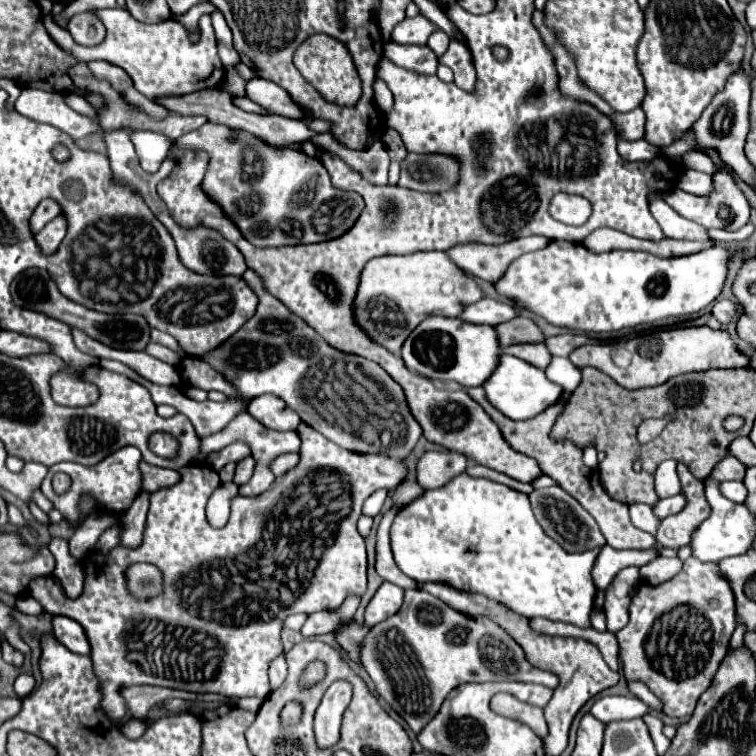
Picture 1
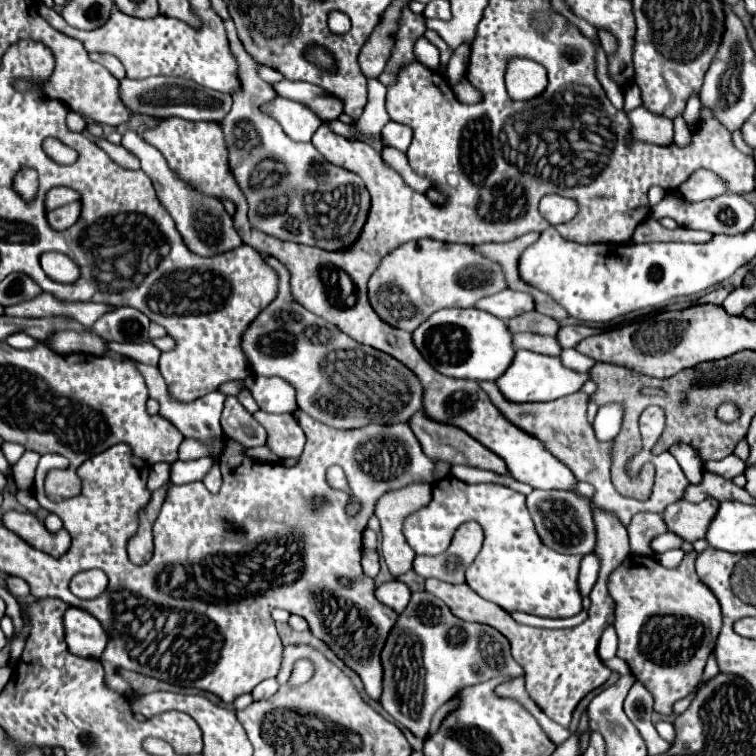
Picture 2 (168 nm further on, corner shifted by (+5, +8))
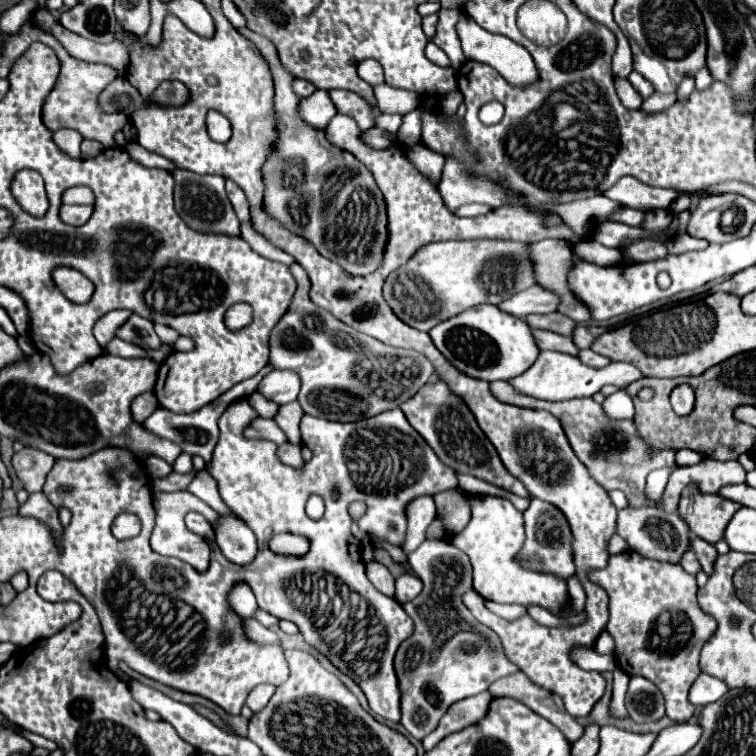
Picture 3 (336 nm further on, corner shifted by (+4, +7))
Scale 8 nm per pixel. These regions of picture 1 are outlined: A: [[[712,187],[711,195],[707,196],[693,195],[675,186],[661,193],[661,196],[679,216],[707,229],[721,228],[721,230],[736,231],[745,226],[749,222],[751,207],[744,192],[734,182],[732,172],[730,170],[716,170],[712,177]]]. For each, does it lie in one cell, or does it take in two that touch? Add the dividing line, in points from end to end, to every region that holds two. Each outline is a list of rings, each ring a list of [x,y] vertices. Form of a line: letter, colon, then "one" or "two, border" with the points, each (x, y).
A: one

